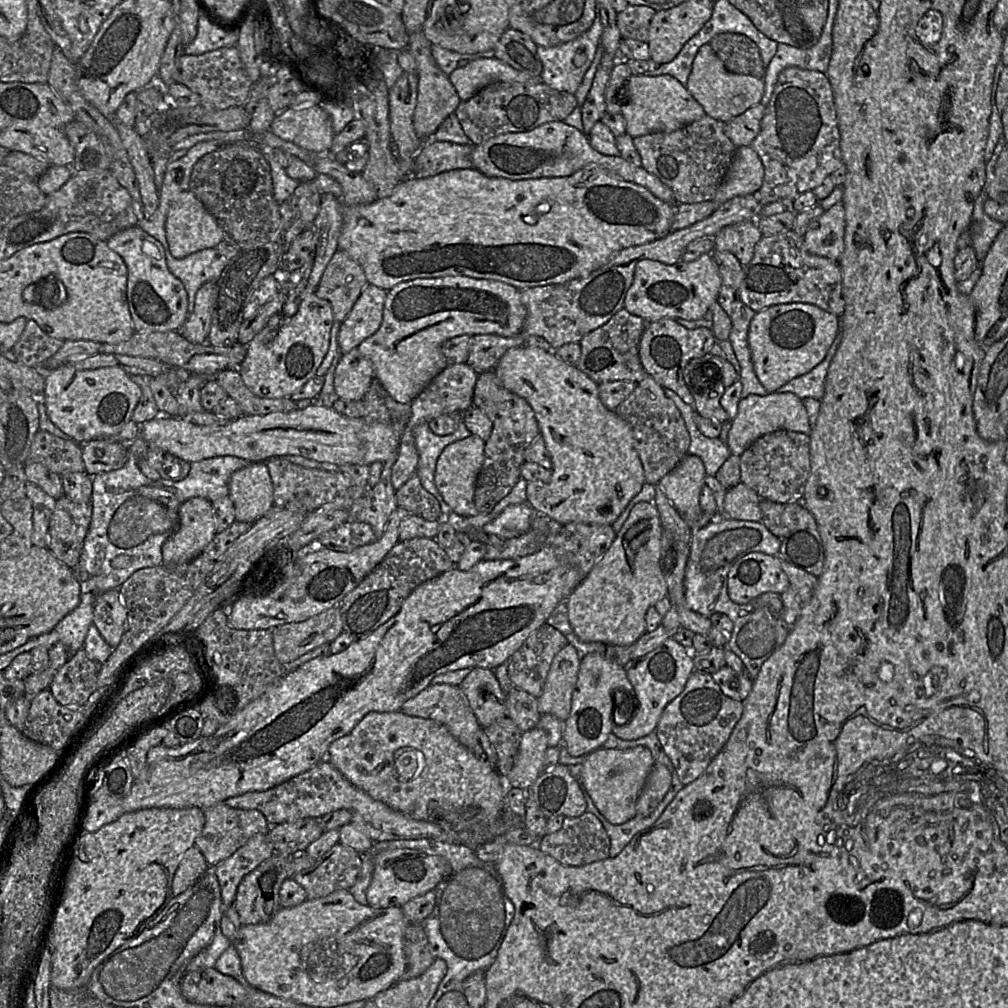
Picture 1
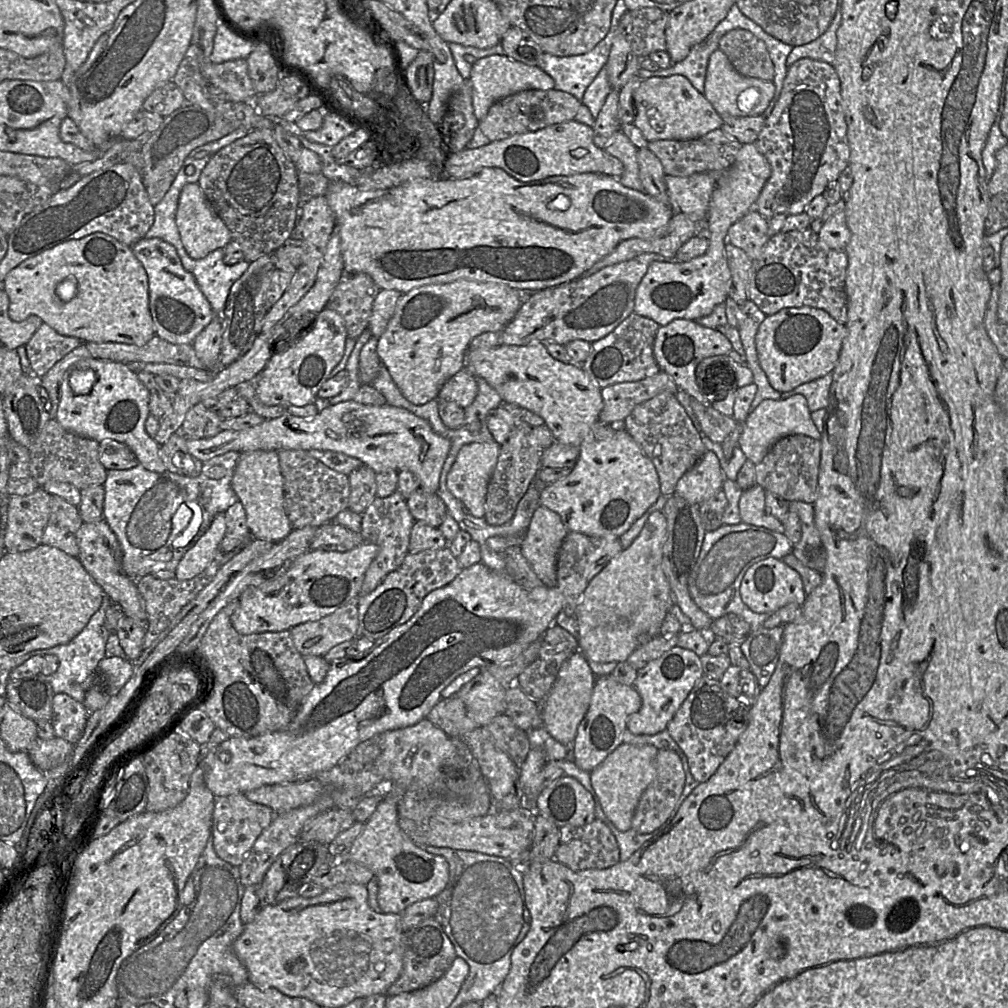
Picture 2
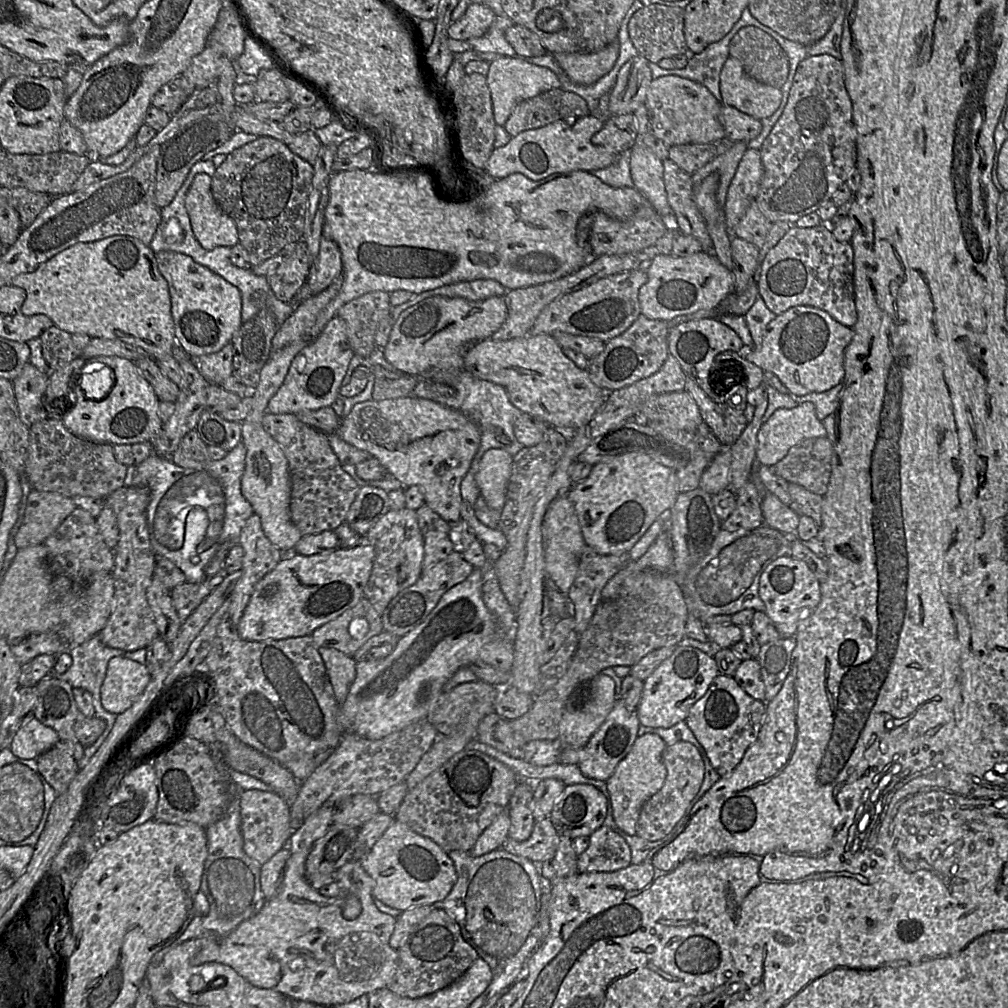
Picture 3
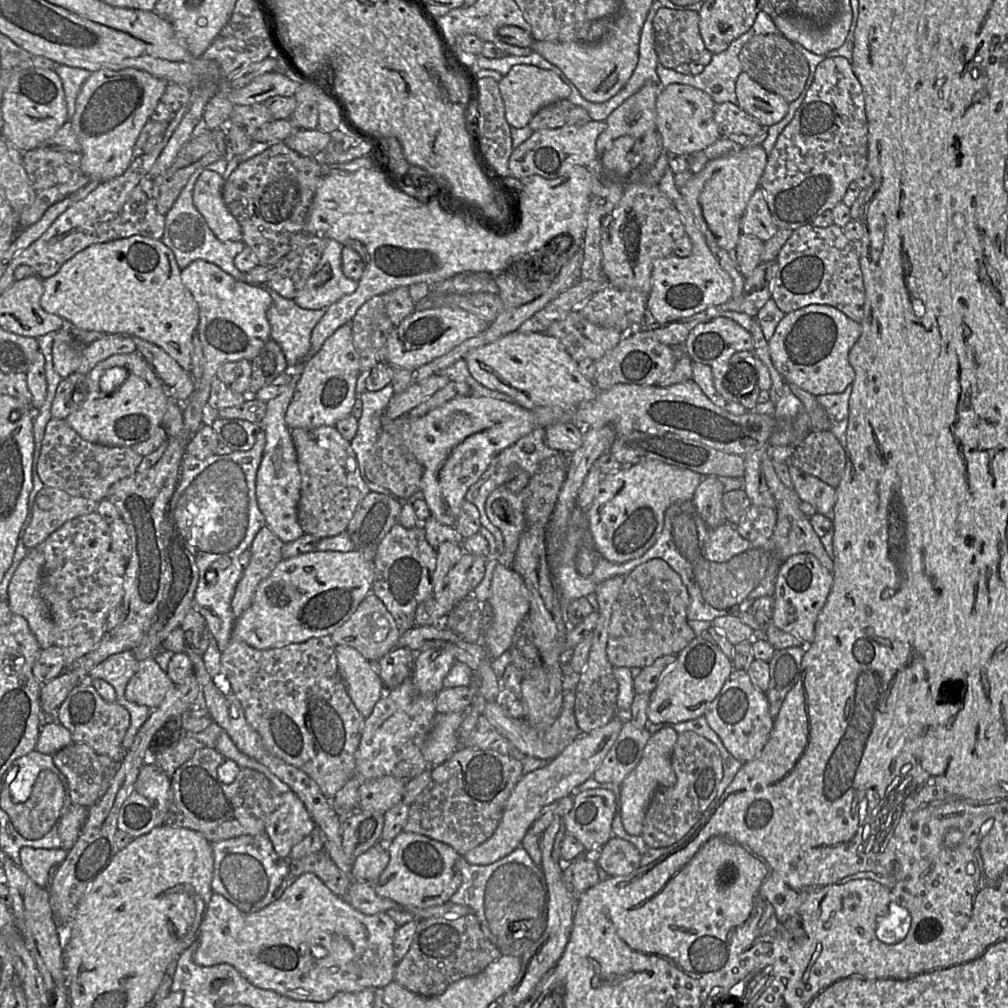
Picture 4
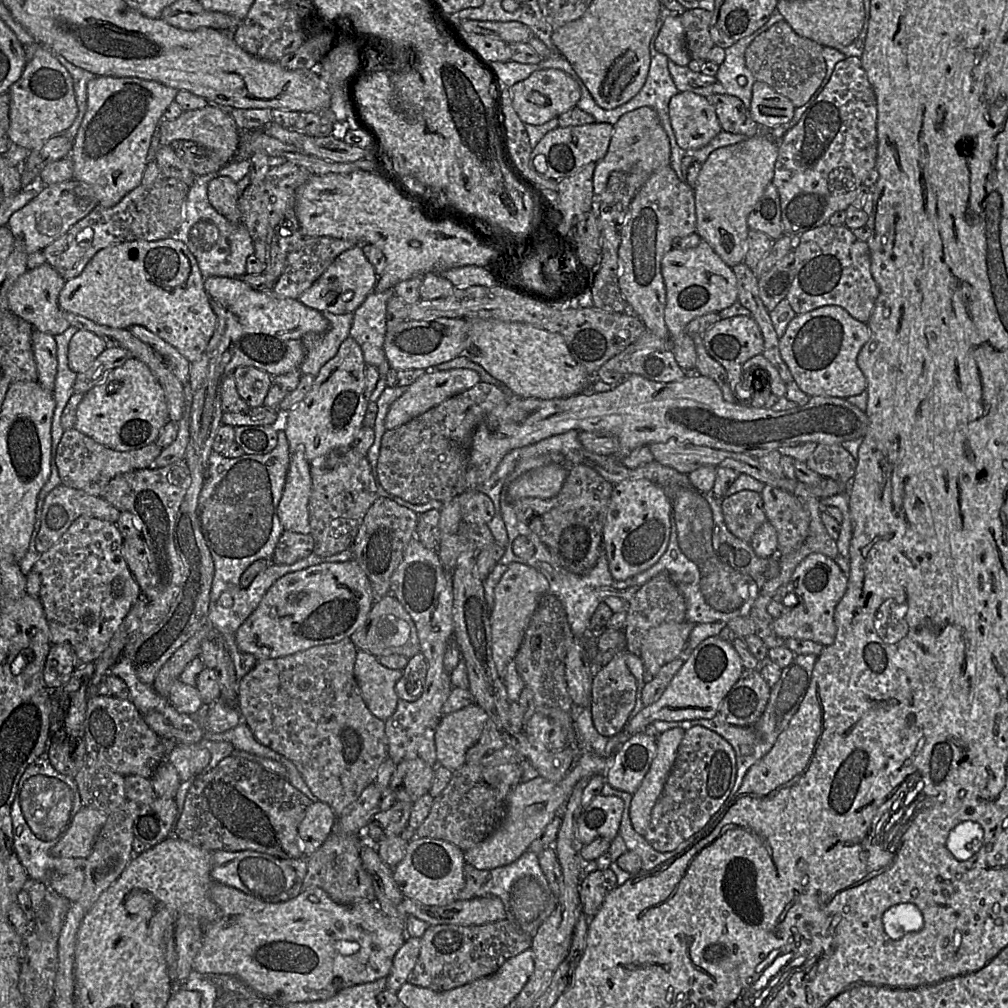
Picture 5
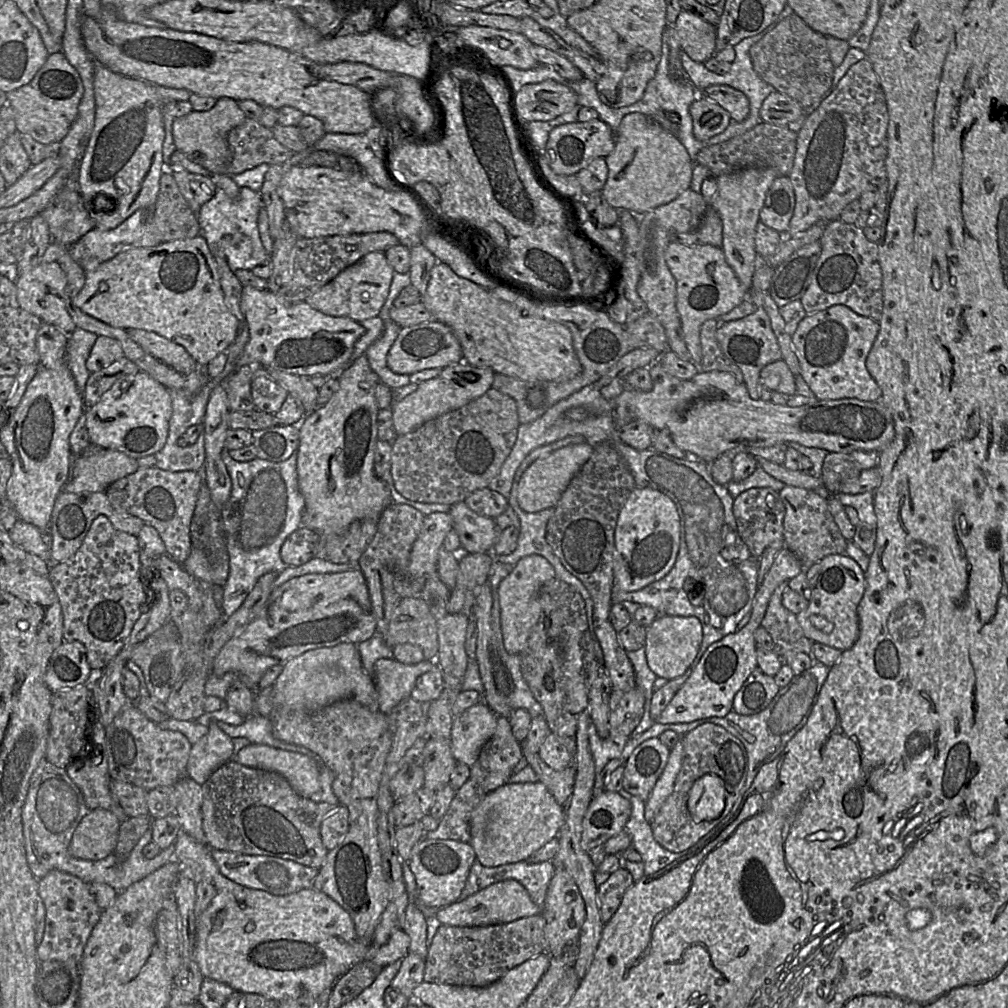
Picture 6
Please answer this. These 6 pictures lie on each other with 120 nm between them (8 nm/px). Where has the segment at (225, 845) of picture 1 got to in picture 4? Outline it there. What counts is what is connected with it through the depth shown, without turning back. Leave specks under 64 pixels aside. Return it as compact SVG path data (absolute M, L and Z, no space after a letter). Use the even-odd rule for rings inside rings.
M292 792L281 793L280 804L265 823L265 835L275 852L285 859L291 849L315 829L316 824L304 803Z

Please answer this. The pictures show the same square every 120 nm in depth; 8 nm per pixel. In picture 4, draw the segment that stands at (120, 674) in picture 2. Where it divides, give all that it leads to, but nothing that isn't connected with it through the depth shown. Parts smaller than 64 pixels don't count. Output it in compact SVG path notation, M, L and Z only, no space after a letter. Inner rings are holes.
M153 658L138 661L138 669L125 688L125 698L149 708L158 707L167 692L175 686Z

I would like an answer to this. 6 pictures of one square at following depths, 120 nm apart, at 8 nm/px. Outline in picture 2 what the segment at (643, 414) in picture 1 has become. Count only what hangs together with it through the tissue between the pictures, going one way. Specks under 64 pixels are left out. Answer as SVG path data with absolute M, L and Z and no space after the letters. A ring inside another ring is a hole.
M662 393L637 405L621 425L653 462L665 497L674 495L679 479L708 451L705 437L673 394Z

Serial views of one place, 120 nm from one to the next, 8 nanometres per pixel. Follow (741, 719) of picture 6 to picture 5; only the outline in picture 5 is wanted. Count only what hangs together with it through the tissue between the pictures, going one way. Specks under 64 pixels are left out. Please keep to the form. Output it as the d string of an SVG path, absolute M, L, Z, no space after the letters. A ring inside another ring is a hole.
M798 654L795 655L793 661L788 666L782 668L780 679L771 687L771 693L765 711L758 722L752 726L740 727L731 725L719 714L711 719L655 721L652 725L660 733L676 727L681 727L686 731L694 726L703 726L723 737L731 744L736 754L737 777L733 787L733 792L735 792L741 786L747 771L770 751L777 737L788 727L810 686L816 660L816 655Z

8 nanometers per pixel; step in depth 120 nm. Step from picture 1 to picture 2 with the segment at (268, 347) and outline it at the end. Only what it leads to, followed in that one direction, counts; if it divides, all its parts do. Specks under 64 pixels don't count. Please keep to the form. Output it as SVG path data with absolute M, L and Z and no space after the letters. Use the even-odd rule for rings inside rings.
M324 308L301 336L286 350L274 352L265 367L251 381L257 399L267 406L305 406L314 403L322 385L341 361L347 333L342 317Z

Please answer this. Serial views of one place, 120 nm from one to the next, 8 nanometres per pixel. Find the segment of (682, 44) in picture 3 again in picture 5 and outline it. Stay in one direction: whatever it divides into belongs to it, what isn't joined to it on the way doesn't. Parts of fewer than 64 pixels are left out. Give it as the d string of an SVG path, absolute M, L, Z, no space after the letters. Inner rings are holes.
M686 9L679 16L685 30L686 48L692 60L707 60L714 47L710 35L712 12L704 9Z

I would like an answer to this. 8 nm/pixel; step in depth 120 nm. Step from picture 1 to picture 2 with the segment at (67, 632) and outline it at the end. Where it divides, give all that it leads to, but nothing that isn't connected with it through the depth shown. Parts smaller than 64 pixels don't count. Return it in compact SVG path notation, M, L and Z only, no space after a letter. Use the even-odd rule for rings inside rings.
M104 596L100 609L91 617L86 627L69 643L28 653L31 654L31 657L35 655L53 655L58 658L58 670L47 676L55 694L65 693L83 703L86 691L91 686L92 679L96 675L99 662L106 657L107 635L104 630L104 620L105 611L109 604L110 599Z

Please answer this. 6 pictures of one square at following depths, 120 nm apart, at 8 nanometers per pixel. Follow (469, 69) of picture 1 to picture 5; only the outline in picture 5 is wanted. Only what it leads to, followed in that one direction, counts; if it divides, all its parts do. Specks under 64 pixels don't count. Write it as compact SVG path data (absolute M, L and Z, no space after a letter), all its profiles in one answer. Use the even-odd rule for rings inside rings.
M544 68L509 87L512 106L524 124L542 125L576 107L581 93L578 84L564 71Z

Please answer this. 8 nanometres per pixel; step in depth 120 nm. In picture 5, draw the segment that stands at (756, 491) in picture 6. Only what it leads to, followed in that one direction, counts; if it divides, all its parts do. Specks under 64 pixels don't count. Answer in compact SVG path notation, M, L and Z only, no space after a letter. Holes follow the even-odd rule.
M742 490L722 498L724 521L729 531L744 542L750 543L758 528L768 521L761 494Z

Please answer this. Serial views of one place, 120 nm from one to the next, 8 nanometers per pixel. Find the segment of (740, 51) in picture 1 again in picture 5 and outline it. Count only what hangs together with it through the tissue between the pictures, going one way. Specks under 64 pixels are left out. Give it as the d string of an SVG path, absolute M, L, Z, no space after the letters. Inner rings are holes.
M784 20L758 35L745 51L745 63L756 80L788 98L795 107L807 104L821 86L827 72L823 46L798 35Z

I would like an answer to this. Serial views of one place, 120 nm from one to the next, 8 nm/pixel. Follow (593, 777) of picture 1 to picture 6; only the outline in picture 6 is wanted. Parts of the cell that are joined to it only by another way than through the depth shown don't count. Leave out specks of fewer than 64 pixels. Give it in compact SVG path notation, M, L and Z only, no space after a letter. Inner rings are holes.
M678 742L671 750L667 765L656 782L649 798L645 801L645 819L651 823L662 804L672 793L683 760L683 742Z

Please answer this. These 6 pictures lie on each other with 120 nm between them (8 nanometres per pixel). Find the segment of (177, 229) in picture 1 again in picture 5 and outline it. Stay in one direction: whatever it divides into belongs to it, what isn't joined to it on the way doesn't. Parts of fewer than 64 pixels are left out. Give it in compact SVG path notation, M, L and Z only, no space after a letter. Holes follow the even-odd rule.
M217 176L208 183L207 196L211 206L229 222L241 222L236 183L227 176Z

